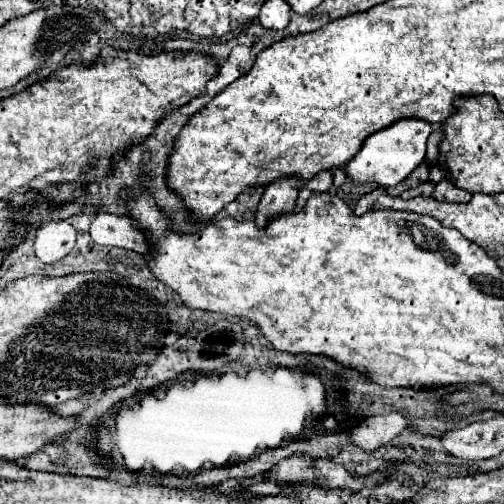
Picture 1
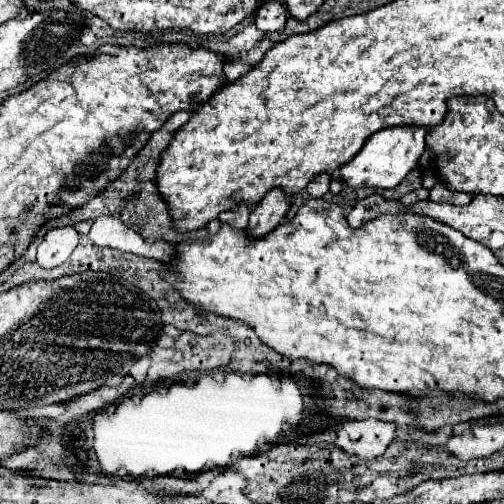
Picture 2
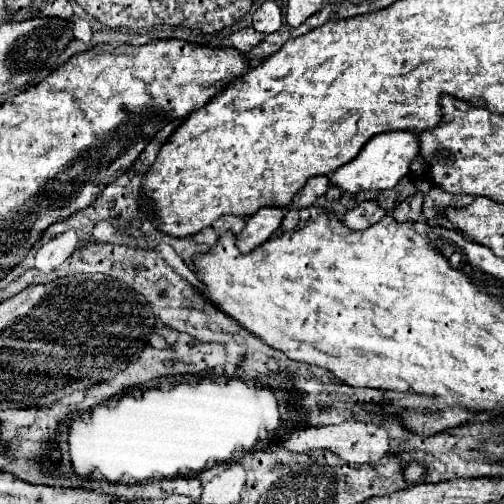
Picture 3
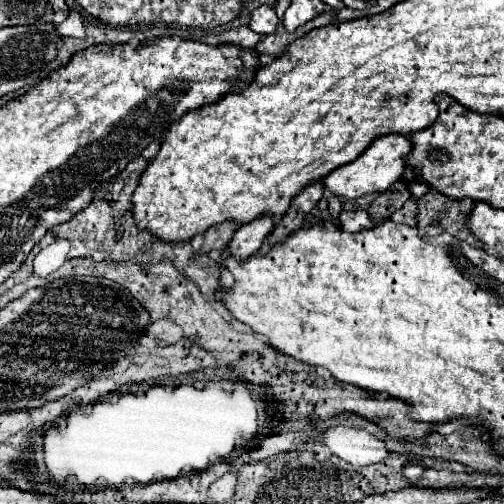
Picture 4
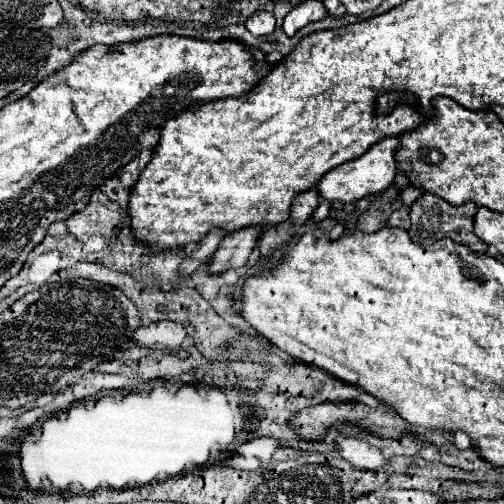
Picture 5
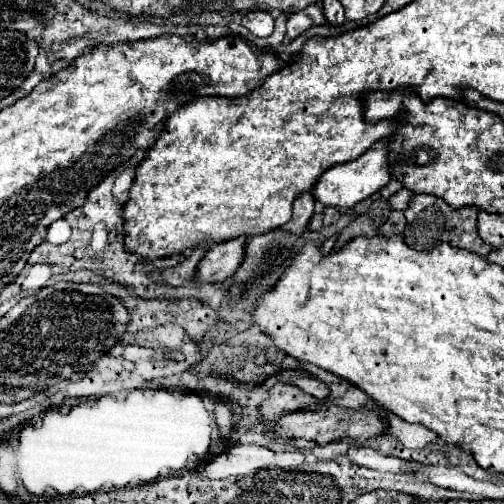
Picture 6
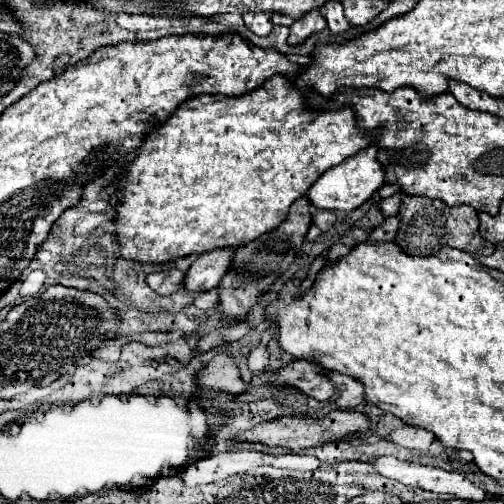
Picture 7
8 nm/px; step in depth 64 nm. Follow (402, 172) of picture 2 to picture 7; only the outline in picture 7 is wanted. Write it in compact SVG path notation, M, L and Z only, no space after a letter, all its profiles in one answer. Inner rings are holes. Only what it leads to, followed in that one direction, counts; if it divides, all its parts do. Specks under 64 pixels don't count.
M370 144L356 156L346 158L342 164L324 172L324 176L320 176L320 180L316 180L316 184L308 190L308 200L322 210L350 212L350 210L358 208L362 202L366 202L380 186L384 186L384 174L386 172L384 172L382 164L378 162L378 146Z

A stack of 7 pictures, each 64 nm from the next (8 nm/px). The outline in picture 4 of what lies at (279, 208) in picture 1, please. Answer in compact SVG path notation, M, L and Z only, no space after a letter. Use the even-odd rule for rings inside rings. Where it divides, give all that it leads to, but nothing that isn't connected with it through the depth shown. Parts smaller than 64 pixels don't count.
M262 214L256 220L242 224L232 240L228 242L228 250L238 258L244 260L258 252L266 240L266 236L274 230L274 216L272 214Z

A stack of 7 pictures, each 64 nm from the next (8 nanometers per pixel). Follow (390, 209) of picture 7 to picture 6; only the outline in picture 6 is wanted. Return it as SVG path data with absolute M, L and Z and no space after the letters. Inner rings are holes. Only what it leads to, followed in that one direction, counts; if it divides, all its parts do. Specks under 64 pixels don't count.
M402 188L400 192L396 192L396 194L390 198L390 206L392 206L394 210L404 210L412 198L414 198L414 192L408 190L408 188Z

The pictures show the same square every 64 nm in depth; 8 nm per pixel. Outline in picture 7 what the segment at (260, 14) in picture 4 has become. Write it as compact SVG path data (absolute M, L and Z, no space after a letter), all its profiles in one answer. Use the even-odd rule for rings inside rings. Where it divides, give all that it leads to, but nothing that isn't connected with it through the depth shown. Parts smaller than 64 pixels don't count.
M248 12L244 14L244 26L254 32L256 36L268 36L272 32L272 20L270 14L262 14L262 12Z

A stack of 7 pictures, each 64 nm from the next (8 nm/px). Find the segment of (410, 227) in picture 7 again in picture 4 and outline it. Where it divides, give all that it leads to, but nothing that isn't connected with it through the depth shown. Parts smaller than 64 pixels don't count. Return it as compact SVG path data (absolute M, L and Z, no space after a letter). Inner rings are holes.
M428 190L418 200L418 228L420 236L438 236L442 232L448 232L460 240L470 242L472 246L480 246L470 230L466 228L466 218L472 210L474 202L470 198L452 200L436 190Z

